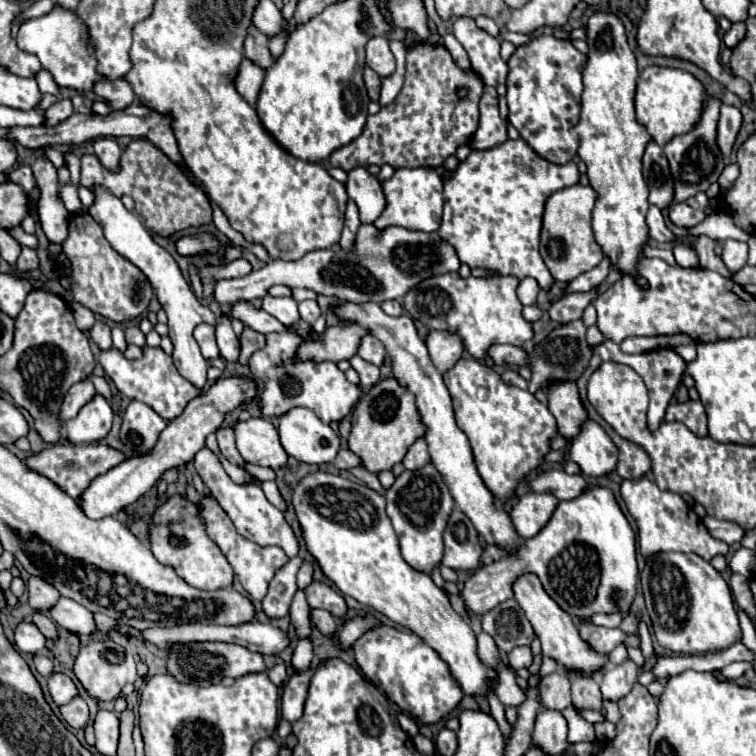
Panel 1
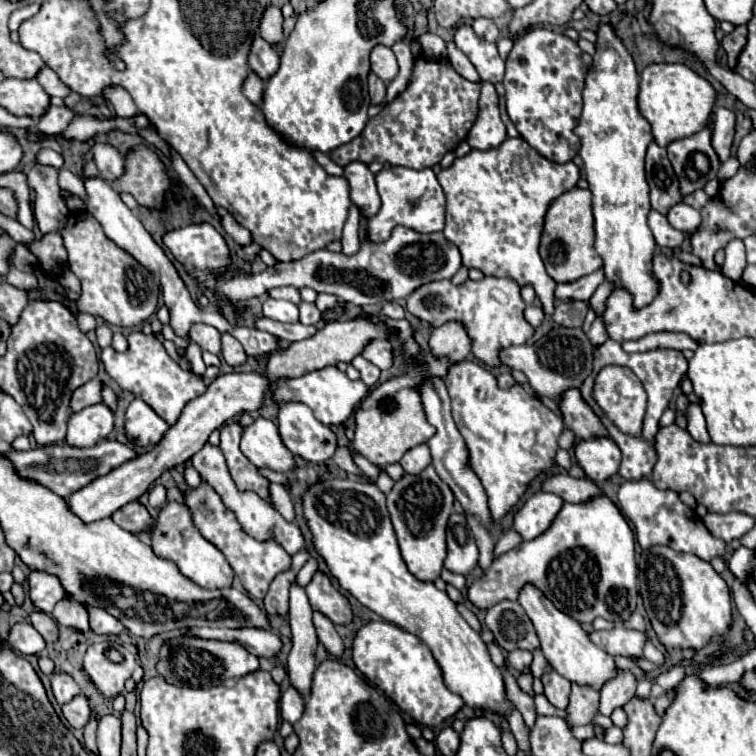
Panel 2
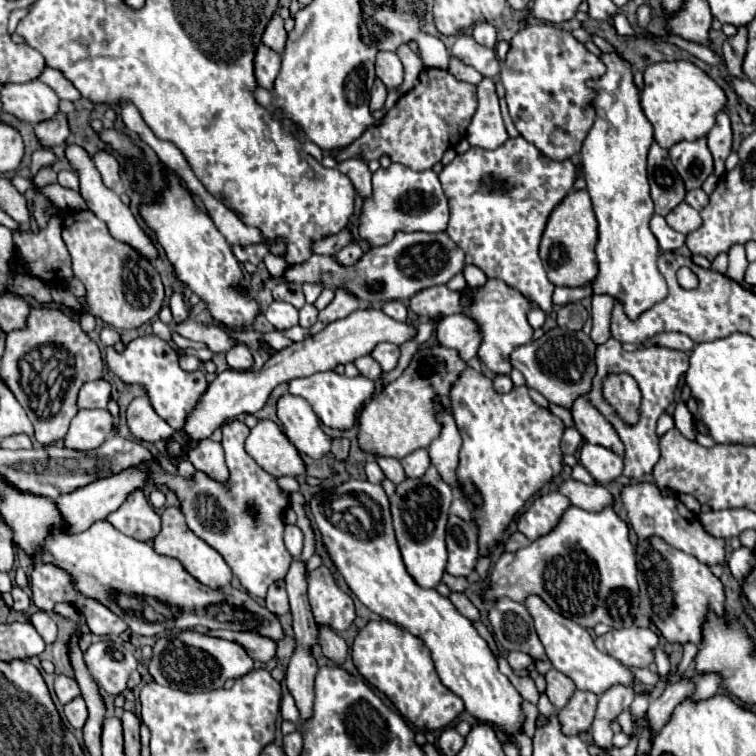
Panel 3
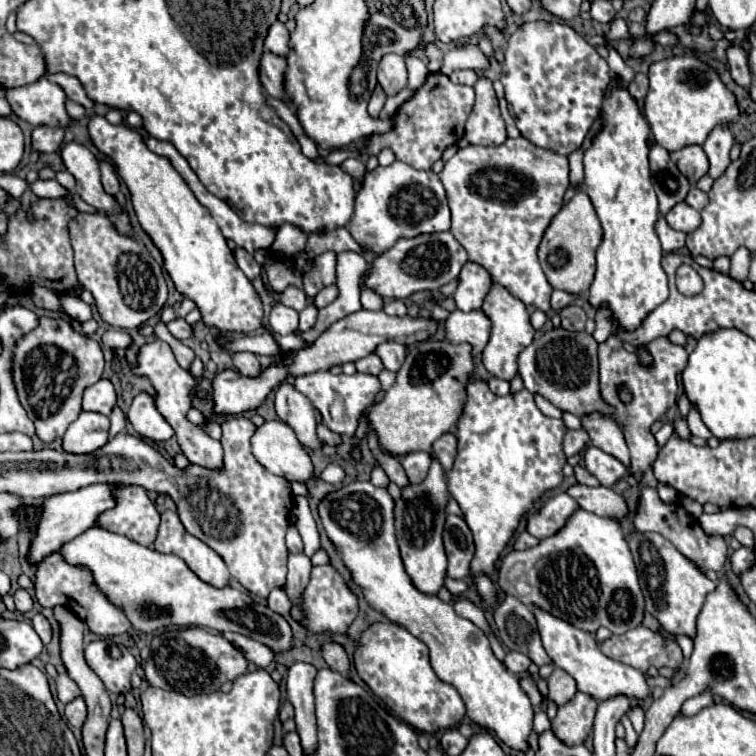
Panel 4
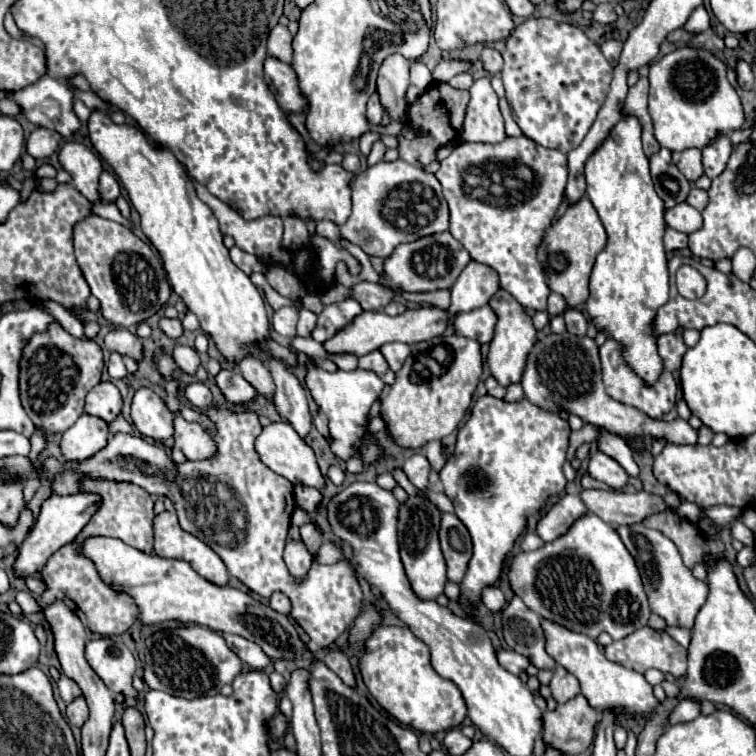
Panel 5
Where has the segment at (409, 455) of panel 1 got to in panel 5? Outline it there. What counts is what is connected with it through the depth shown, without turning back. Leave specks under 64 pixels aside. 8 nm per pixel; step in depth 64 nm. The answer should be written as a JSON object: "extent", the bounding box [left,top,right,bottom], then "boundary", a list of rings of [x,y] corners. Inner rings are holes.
{"extent":[402,454,430,490],"boundary":[[[414,454],[414,456],[410,456],[410,458],[404,462],[402,470],[404,470],[404,474],[408,476],[408,480],[410,480],[416,488],[420,488],[420,490],[428,488],[430,464],[428,464],[428,458],[426,458],[424,454]]]}

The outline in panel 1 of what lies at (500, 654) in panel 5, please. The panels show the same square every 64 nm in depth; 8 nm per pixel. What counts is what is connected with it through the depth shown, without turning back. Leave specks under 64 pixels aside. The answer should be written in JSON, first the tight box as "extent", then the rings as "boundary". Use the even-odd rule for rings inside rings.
{"extent":[508,646,532,672],"boundary":[[[518,646],[508,654],[508,664],[516,672],[520,668],[530,668],[532,664],[532,652],[528,646]]]}

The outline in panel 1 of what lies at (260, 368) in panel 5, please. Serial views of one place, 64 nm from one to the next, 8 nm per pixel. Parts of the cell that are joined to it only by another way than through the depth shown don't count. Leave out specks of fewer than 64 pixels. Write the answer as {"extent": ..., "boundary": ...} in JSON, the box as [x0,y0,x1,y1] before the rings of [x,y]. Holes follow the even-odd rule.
{"extent":[216,316,240,362],"boundary":[[[226,316],[218,318],[216,326],[216,342],[220,355],[227,362],[237,362],[240,356],[240,342],[230,326],[230,320]]]}

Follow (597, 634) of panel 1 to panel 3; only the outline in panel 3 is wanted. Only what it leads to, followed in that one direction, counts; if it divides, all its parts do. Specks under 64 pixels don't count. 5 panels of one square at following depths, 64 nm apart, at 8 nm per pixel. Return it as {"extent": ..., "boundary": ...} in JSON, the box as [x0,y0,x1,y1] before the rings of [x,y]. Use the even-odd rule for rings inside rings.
{"extent":[594,626,660,668],"boundary":[[[640,626],[610,630],[594,642],[604,654],[634,668],[648,668],[654,662],[654,650],[660,646],[658,634]]]}

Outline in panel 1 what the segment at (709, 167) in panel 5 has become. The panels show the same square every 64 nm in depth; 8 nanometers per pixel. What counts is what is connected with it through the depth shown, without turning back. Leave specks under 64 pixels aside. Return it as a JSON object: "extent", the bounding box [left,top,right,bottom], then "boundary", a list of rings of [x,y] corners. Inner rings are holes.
{"extent":[716,106,742,158],"boundary":[[[720,106],[720,120],[718,120],[718,136],[716,136],[716,144],[720,148],[720,152],[724,152],[724,158],[730,156],[734,140],[738,136],[742,124],[742,114],[738,108],[734,106]]]}

